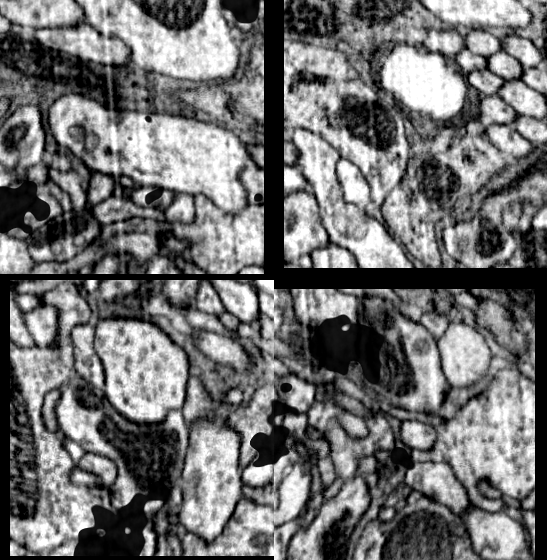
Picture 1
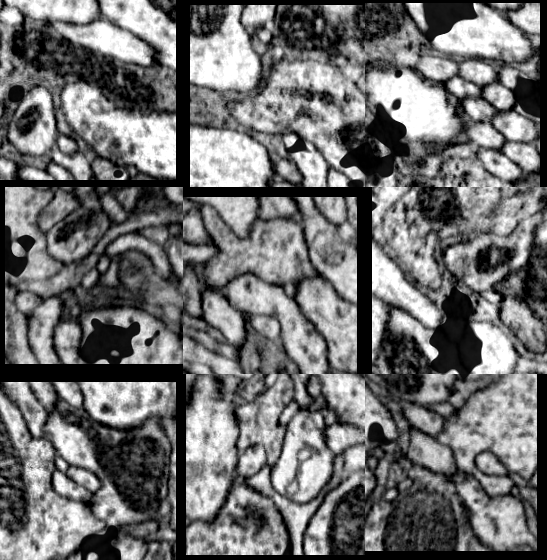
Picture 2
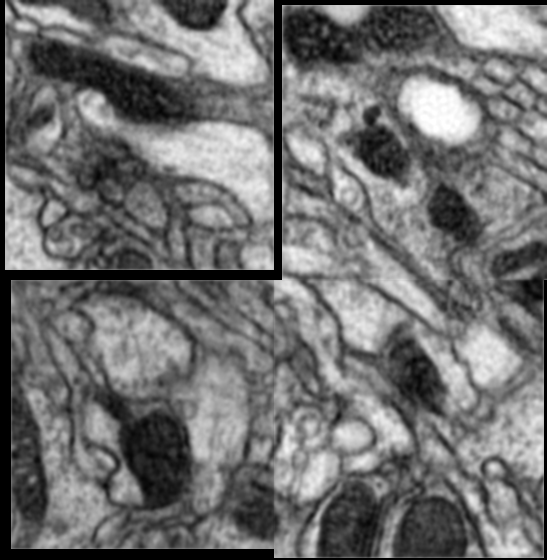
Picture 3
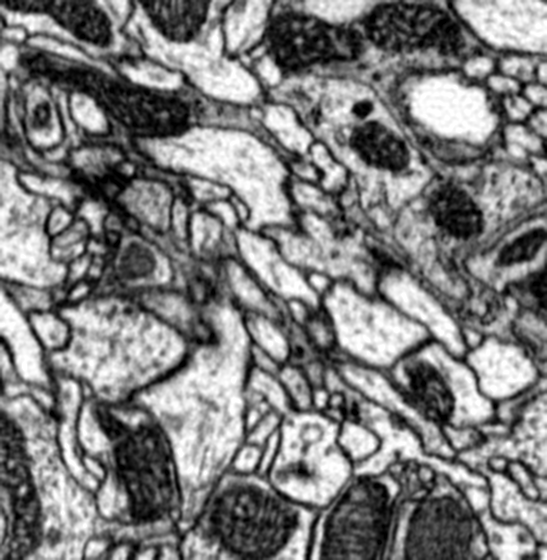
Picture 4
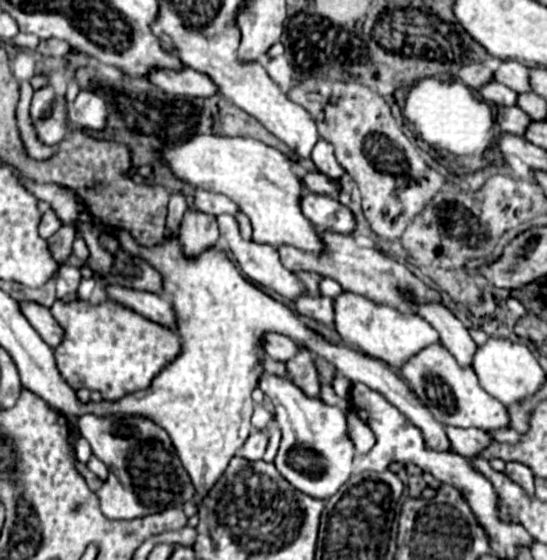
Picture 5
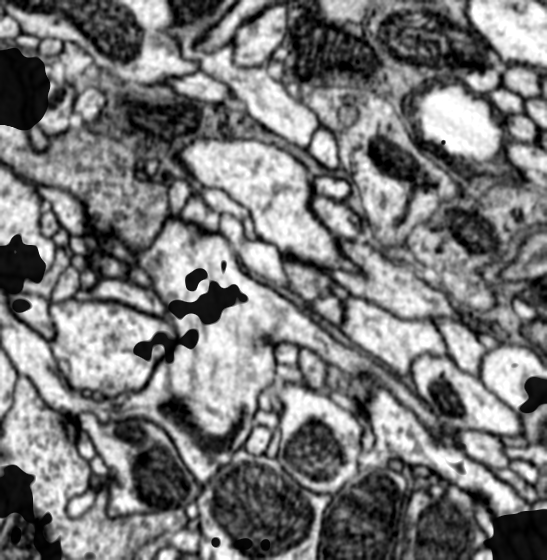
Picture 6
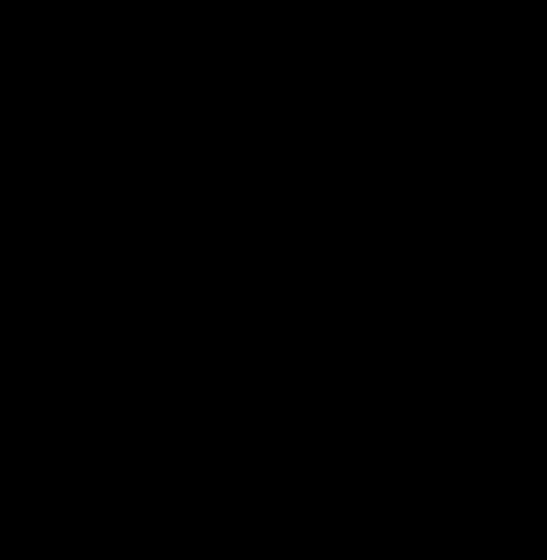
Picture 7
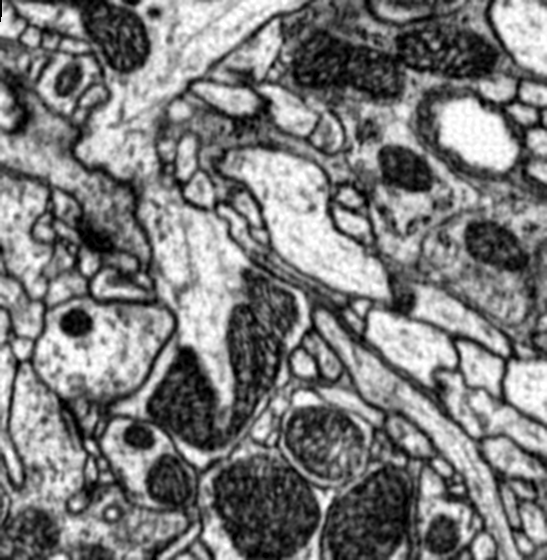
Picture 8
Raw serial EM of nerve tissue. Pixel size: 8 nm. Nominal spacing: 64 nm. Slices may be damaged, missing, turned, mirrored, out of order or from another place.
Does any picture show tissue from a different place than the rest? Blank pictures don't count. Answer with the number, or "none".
none

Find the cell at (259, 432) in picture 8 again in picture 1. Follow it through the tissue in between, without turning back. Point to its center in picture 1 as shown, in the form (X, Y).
(258, 473)

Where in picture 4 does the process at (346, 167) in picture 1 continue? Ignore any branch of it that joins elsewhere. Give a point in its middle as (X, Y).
(334, 176)

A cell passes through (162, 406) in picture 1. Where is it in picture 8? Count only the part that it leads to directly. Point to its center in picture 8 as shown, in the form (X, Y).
(103, 351)

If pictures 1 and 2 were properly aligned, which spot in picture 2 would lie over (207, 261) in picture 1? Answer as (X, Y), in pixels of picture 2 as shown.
(209, 275)

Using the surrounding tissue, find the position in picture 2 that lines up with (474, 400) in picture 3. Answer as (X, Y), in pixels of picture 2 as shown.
(464, 395)

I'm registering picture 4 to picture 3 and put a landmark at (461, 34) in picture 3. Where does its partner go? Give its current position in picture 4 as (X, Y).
(466, 28)

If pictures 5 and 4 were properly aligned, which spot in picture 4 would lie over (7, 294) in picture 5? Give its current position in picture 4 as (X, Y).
(9, 291)

